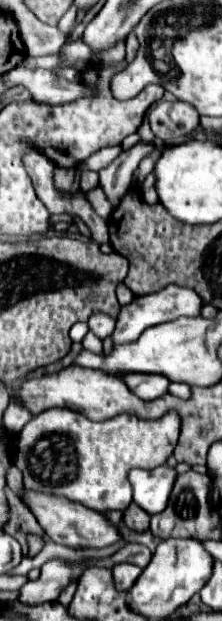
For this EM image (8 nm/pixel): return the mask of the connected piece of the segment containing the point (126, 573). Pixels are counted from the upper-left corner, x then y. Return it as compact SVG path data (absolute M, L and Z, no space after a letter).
M118 563L110 571L114 577L114 587L118 591L128 591L134 585L134 581L138 579L138 575L142 573L142 569L134 563Z

